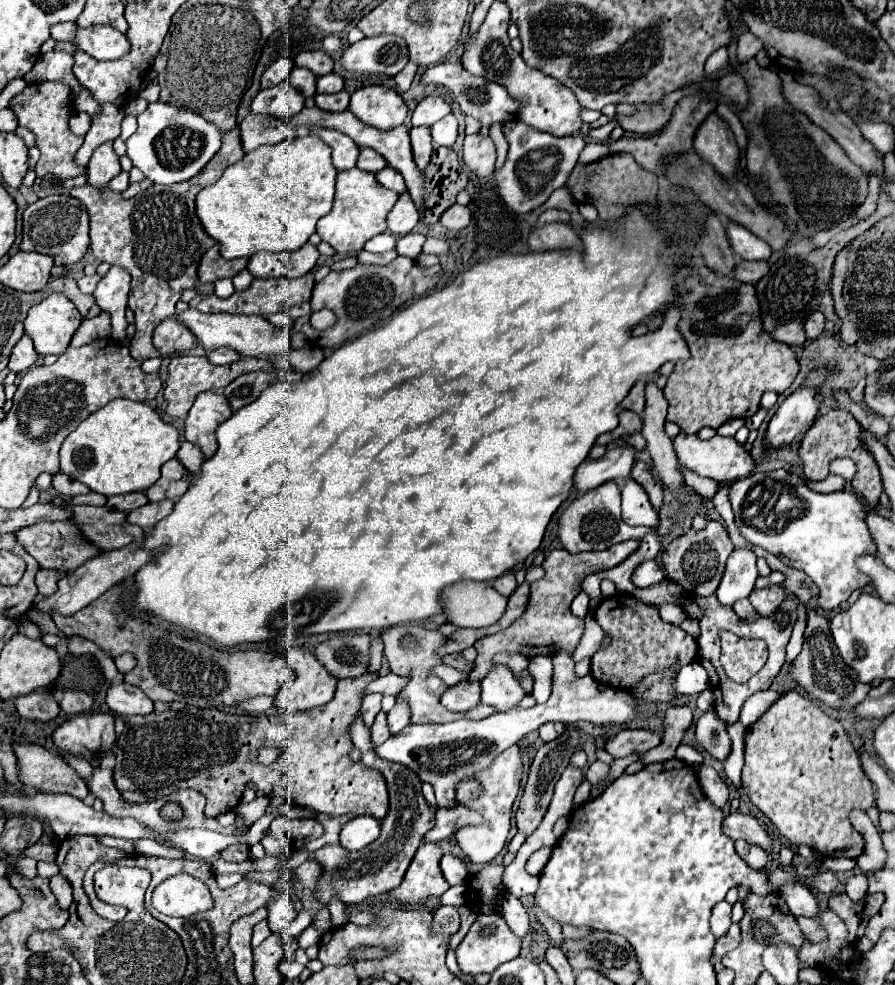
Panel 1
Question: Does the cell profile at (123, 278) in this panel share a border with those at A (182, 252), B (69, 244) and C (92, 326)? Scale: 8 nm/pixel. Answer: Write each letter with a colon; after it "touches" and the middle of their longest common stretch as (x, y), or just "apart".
A: touches (129, 282)
B: apart
C: touches (110, 321)

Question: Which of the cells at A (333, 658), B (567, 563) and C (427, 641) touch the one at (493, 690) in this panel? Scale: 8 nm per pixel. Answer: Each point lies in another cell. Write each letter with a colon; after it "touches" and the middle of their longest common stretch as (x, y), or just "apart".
A: apart
B: touches (487, 672)
C: touches (489, 705)

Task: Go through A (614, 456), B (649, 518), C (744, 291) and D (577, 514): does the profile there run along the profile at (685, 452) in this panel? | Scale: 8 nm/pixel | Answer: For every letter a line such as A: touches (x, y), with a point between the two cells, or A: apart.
A: apart
B: apart
C: touches (689, 434)
D: apart

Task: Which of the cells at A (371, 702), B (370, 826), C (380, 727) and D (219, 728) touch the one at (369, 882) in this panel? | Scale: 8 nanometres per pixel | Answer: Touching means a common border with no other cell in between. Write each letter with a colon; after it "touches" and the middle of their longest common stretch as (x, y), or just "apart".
A: touches (364, 721)
B: touches (366, 845)
C: touches (370, 736)
D: touches (386, 785)

